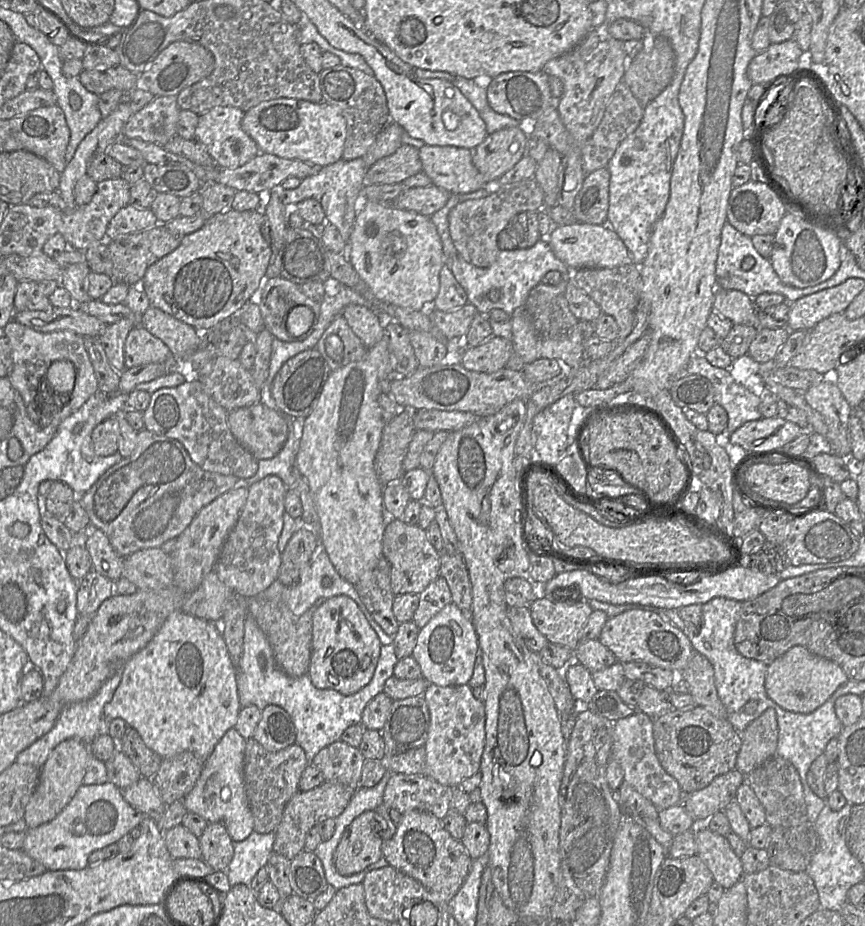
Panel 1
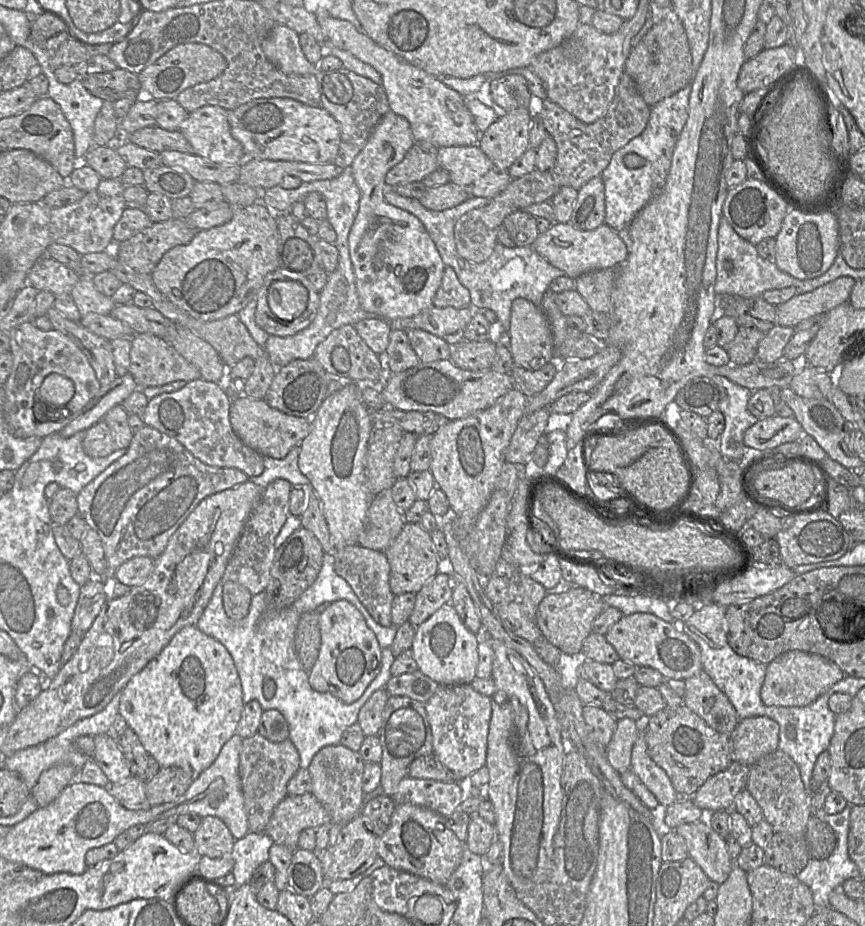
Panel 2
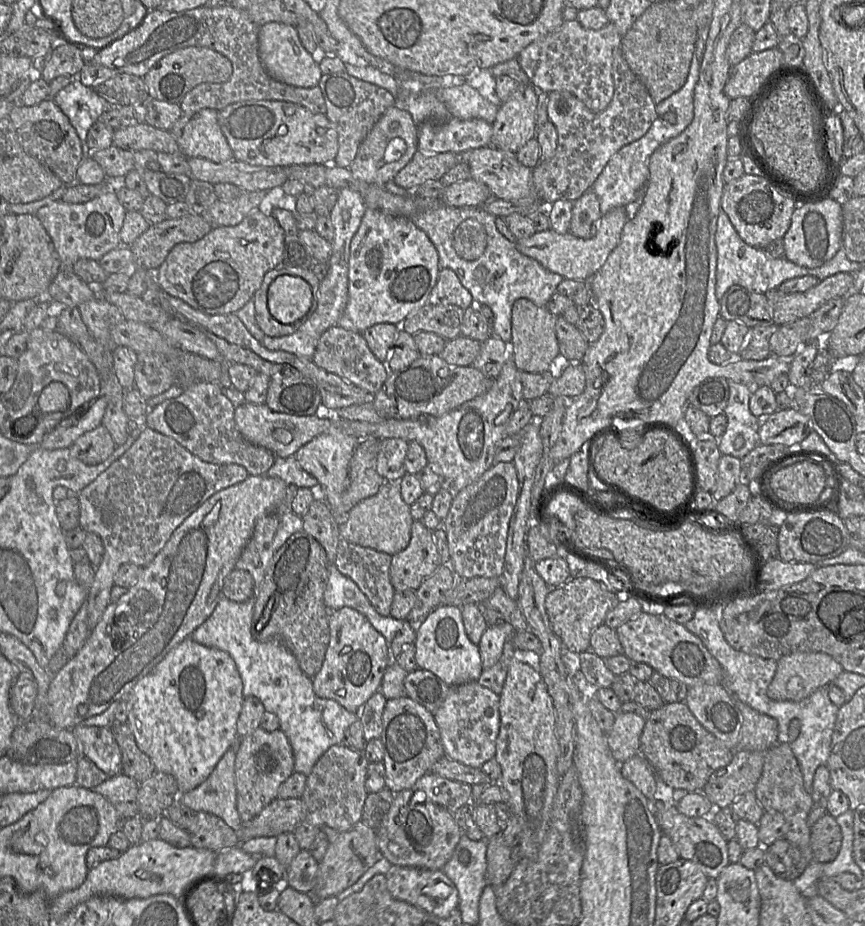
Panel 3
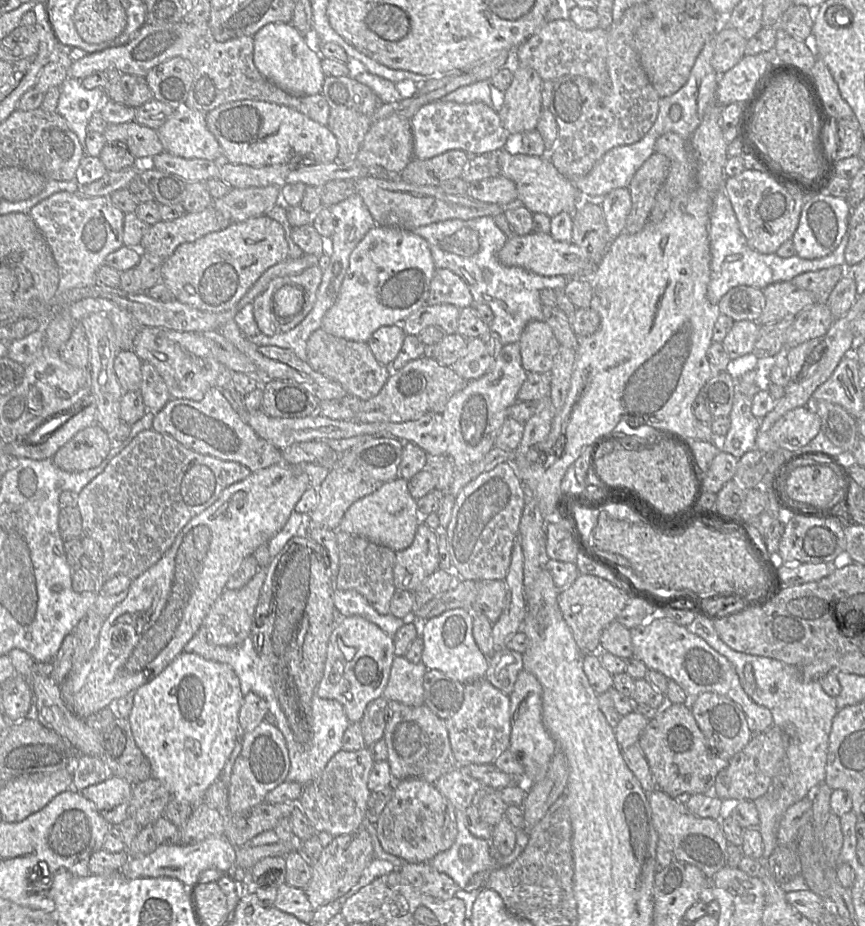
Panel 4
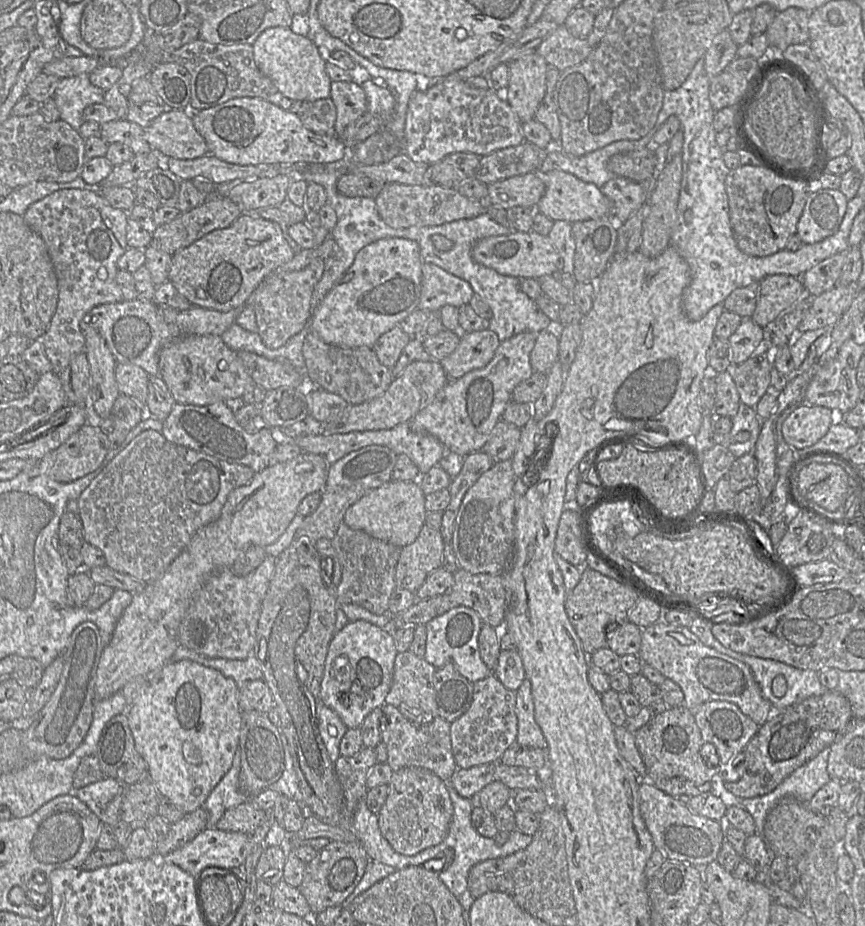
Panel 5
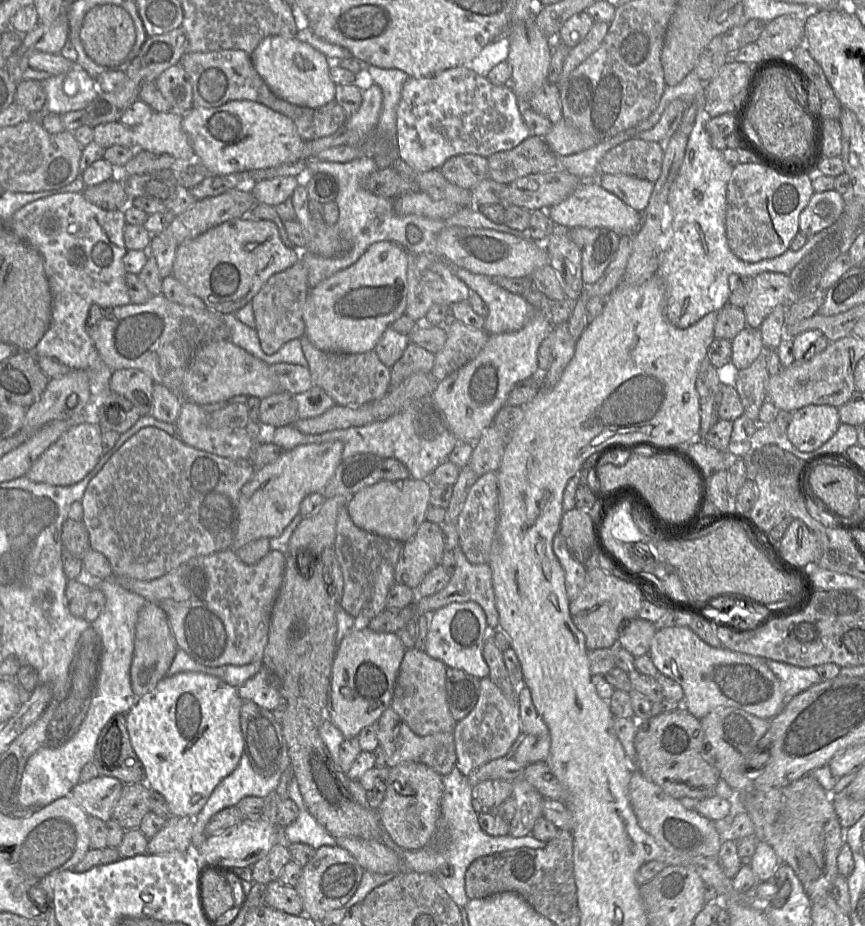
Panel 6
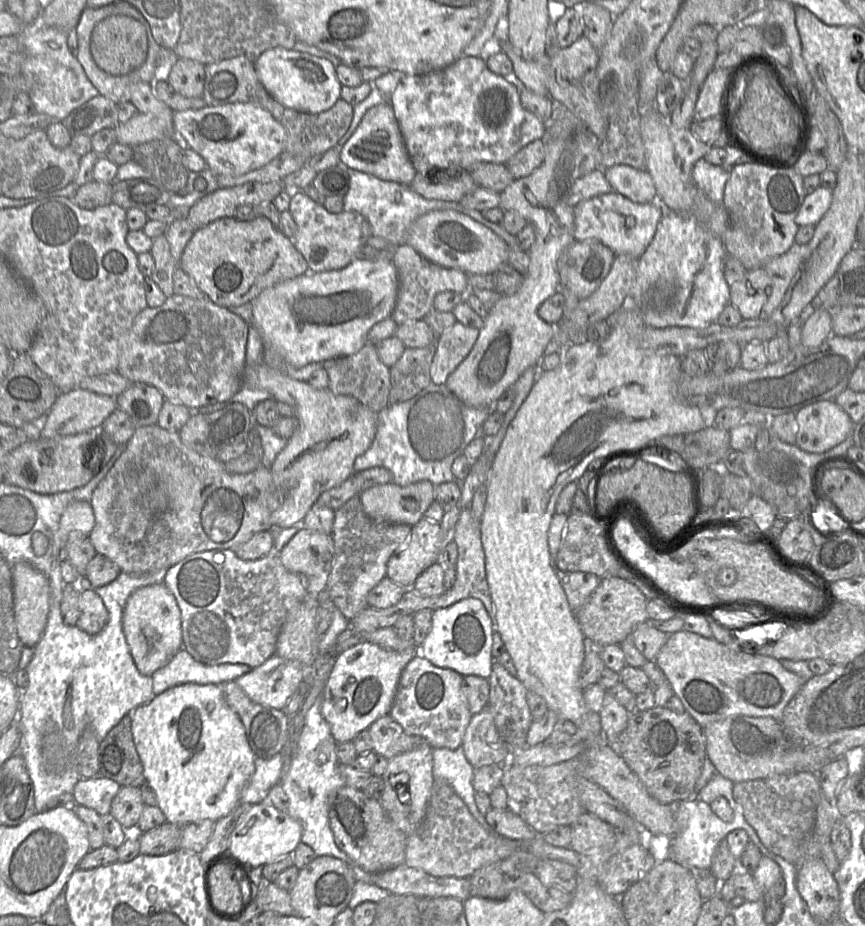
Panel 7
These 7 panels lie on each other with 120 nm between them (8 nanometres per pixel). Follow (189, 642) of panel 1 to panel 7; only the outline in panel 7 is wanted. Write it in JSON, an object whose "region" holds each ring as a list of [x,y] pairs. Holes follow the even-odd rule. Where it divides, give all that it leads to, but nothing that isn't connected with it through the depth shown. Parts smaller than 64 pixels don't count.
{"region":[[[194,683],[178,685],[154,696],[150,702],[137,707],[128,715],[131,719],[131,731],[134,744],[143,765],[145,783],[154,791],[157,798],[157,806],[164,813],[167,819],[166,822],[176,825],[185,825],[202,820],[217,821],[228,815],[241,804],[241,791],[255,772],[255,755],[249,746],[241,720],[227,705],[220,686],[215,684],[199,685]]]}

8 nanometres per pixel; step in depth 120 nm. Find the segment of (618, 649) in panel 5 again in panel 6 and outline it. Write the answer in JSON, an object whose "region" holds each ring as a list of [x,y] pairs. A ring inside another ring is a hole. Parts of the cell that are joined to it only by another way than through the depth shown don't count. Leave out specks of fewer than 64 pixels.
{"region":[[[638,617],[624,621],[620,625],[618,646],[627,650],[634,657],[648,655],[658,626]]]}

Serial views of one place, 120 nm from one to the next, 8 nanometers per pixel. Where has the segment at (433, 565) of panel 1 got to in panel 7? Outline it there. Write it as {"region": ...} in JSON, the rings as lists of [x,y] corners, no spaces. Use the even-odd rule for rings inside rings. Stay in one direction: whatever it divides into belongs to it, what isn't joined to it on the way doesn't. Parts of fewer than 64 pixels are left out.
{"region":[[[421,519],[411,527],[411,533],[404,546],[398,549],[387,562],[386,577],[396,584],[410,589],[416,579],[430,566],[439,563],[441,527],[439,523]]]}

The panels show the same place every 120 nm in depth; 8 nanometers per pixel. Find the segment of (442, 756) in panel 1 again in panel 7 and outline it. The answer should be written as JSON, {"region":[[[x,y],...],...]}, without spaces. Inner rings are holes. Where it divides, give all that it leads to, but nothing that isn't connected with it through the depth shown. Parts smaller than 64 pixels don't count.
{"region":[[[488,706],[472,716],[461,748],[474,769],[491,764],[508,765],[511,748],[499,735]]]}

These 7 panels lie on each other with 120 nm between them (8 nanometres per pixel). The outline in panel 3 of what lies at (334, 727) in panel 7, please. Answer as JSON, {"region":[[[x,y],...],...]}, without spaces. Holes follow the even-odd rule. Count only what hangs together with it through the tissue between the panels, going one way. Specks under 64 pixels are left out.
{"region":[[[343,607],[329,613],[329,644],[321,669],[312,678],[313,690],[321,698],[333,699],[358,714],[377,691],[391,662],[389,644],[357,610]]]}

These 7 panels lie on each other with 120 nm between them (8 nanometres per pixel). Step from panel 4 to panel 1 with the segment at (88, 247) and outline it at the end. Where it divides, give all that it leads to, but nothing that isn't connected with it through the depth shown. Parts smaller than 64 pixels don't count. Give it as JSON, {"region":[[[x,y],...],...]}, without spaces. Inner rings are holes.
{"region":[[[121,177],[97,183],[96,192],[85,205],[64,211],[59,233],[64,237],[69,249],[84,251],[98,242],[106,241],[106,229],[110,220],[124,206],[129,204],[130,185]]]}

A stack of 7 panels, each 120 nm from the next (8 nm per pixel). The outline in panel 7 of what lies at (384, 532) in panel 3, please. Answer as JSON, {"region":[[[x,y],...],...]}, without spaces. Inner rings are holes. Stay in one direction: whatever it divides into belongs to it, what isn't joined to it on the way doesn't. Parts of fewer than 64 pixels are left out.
{"region":[[[428,480],[406,486],[390,482],[372,486],[360,492],[359,497],[369,517],[412,527],[435,501],[435,486]]]}

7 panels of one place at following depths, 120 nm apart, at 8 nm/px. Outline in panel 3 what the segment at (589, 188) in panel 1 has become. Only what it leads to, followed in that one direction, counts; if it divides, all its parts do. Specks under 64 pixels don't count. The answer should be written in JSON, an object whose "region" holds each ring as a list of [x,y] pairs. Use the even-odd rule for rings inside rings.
{"region":[[[592,189],[573,202],[570,233],[581,239],[591,239],[598,231],[602,217],[600,203]]]}

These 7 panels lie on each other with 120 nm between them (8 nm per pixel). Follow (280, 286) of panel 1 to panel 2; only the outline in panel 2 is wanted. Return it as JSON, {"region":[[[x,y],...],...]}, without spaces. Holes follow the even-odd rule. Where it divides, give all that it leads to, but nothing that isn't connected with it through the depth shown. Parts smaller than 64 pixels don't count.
{"region":[[[277,268],[265,277],[261,288],[257,292],[255,321],[269,335],[279,337],[295,335],[308,327],[314,320],[319,307],[319,293],[306,276],[288,269]],[[282,278],[299,281],[308,290],[306,310],[301,316],[292,321],[278,318],[268,306],[268,289],[273,282]]]}

